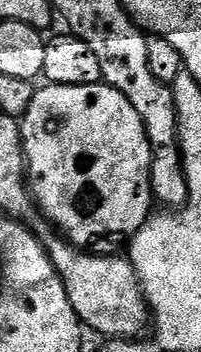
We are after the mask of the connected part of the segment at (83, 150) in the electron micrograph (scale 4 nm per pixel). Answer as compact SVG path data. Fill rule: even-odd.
M104 82L87 86L63 86L62 84L46 83L44 87L37 88L35 98L31 100L31 106L27 106L27 114L22 116L19 121L22 150L25 153L27 183L39 212L41 208L40 215L48 220L50 225L69 243L82 250L92 249L94 247L92 244L97 244L100 240L123 239L122 241L124 241L126 238L132 238L149 219L151 215L149 207L154 207L155 204L153 191L149 185L151 142L147 142L147 130L143 126L143 118L139 118L139 114L135 114L135 106L131 106L131 102L127 102L127 98L123 98L123 94L119 94L119 90L115 90L110 84Z

